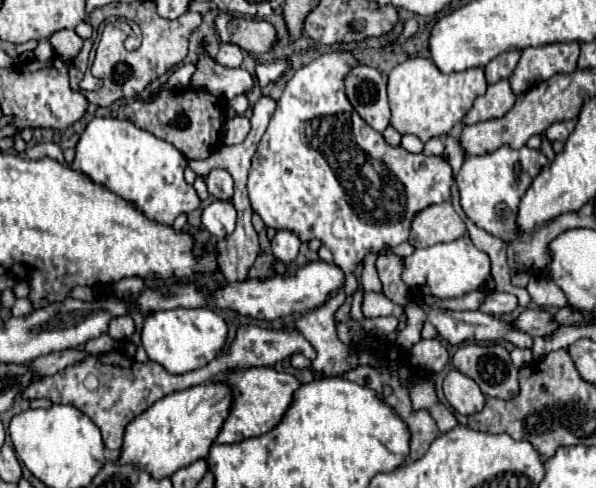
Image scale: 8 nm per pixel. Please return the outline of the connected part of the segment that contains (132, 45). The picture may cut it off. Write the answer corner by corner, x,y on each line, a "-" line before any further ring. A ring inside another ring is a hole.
129,21
128,23
133,30
133,34
126,39
124,45
127,50
132,51
140,47
142,41
142,34
139,26
136,23
132,21

